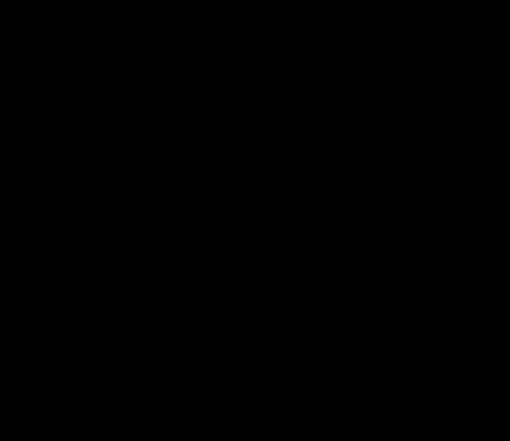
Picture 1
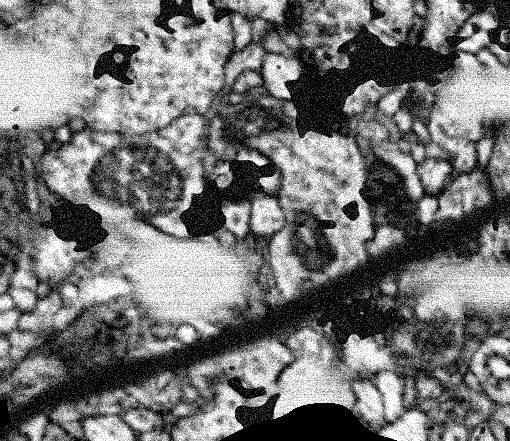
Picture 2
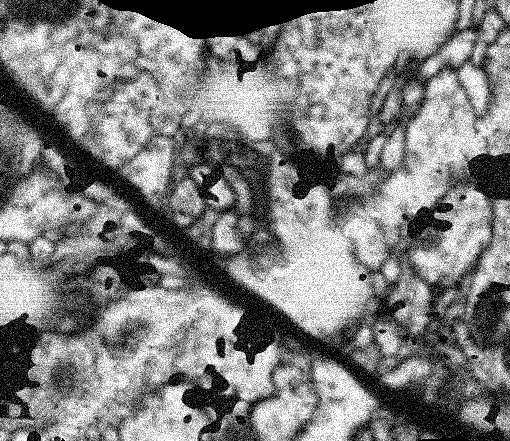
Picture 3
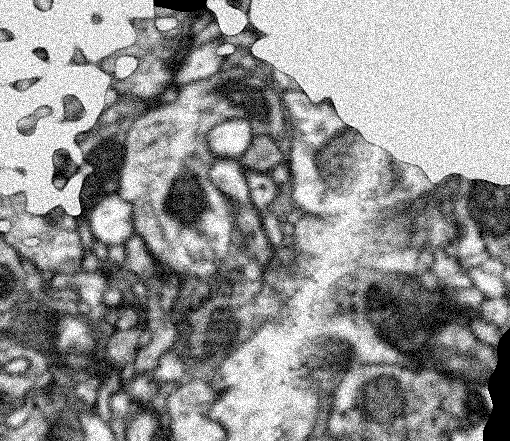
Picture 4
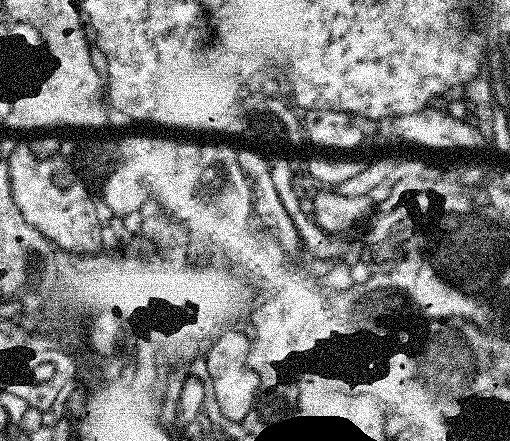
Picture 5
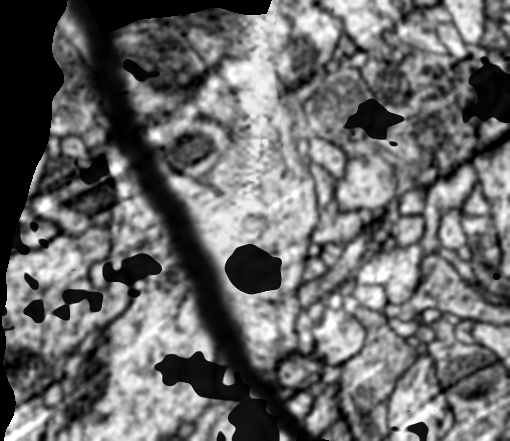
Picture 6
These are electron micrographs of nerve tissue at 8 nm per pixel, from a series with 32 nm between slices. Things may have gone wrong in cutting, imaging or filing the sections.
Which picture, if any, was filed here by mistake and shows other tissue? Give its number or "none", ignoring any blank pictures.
6

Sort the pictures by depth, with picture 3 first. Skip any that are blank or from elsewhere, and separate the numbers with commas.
3, 2, 4, 5

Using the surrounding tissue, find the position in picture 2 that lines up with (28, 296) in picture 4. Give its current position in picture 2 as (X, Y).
(485, 262)

